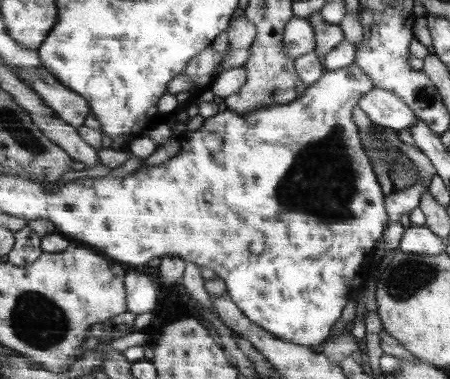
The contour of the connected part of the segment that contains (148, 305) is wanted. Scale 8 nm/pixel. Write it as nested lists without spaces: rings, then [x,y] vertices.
[[[130,267],[130,270],[126,271],[126,288],[127,311],[137,316],[143,312],[150,312],[156,307],[160,287],[157,277],[150,271],[137,272]]]

